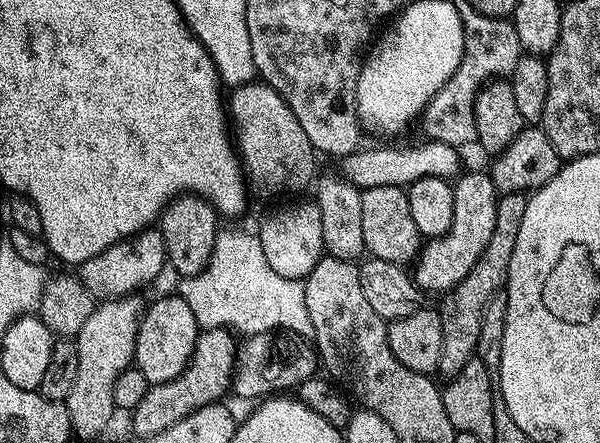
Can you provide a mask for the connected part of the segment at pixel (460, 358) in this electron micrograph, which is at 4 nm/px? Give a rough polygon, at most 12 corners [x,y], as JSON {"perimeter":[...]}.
{"perimeter":[[505,193],[489,247],[438,306],[438,372],[478,354],[489,299],[507,284],[526,193]]}

